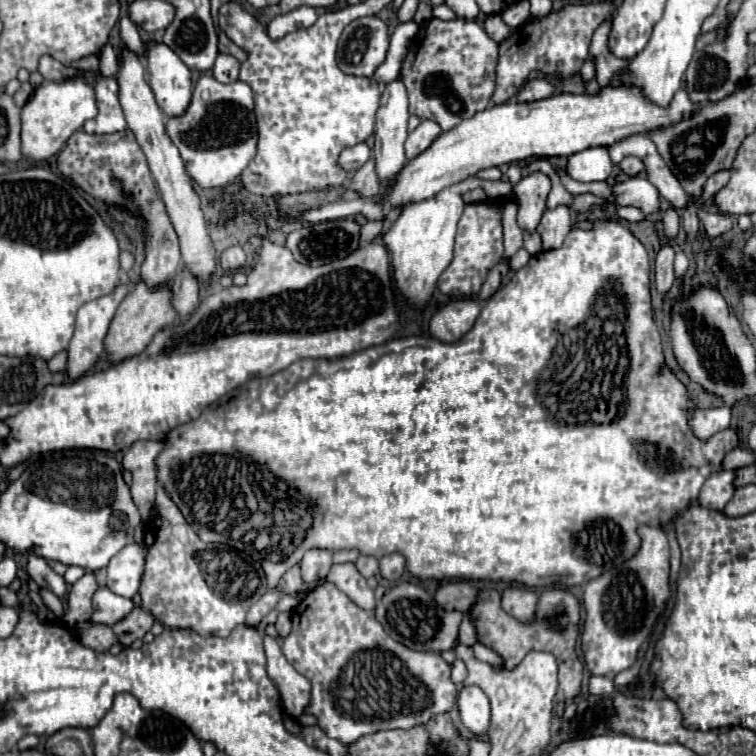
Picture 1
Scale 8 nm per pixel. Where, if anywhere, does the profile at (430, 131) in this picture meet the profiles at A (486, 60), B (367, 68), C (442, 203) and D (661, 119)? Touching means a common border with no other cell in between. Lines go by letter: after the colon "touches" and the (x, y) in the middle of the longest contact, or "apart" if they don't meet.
A: touches (433, 120)
B: apart
C: apart
D: touches (426, 148)

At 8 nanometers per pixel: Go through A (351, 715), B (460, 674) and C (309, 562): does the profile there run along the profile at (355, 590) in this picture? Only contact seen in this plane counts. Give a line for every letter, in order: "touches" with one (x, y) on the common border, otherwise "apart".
A: touches (348, 596)
B: apart
C: touches (328, 570)

